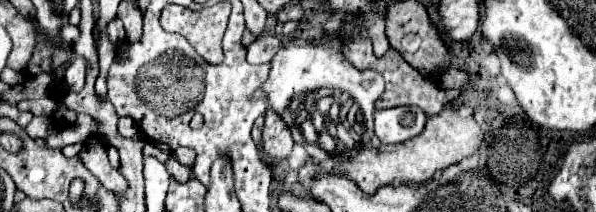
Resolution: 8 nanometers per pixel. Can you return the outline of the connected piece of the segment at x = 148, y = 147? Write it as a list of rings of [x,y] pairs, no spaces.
[[[146,140],[142,155],[144,159],[148,159],[148,157],[156,157],[160,163],[166,163],[170,157],[172,157],[172,153],[170,153],[170,147],[166,145],[166,143],[153,142],[150,140]]]

